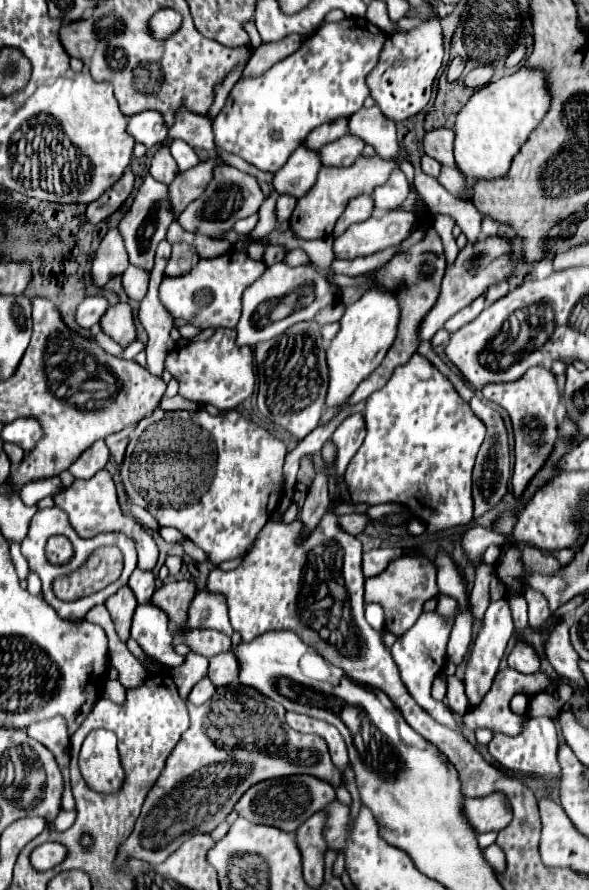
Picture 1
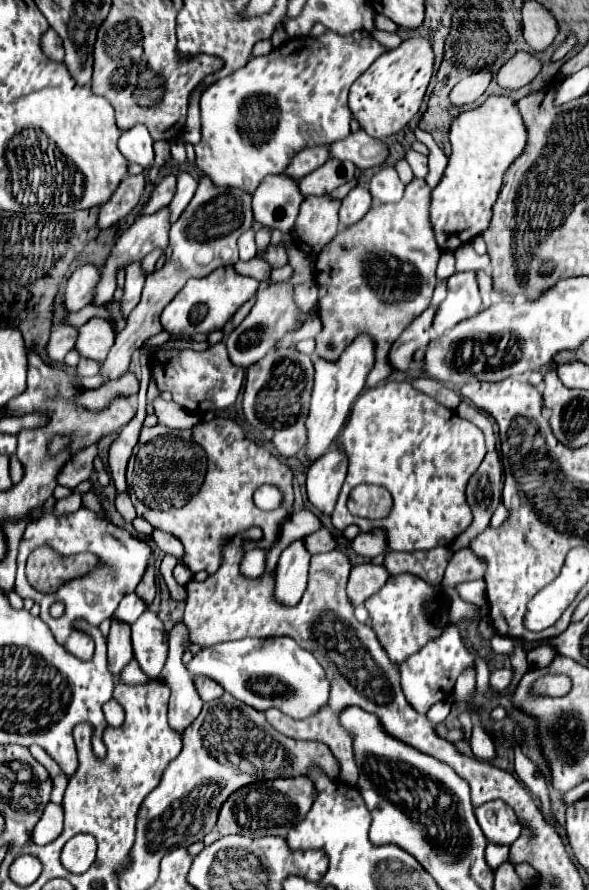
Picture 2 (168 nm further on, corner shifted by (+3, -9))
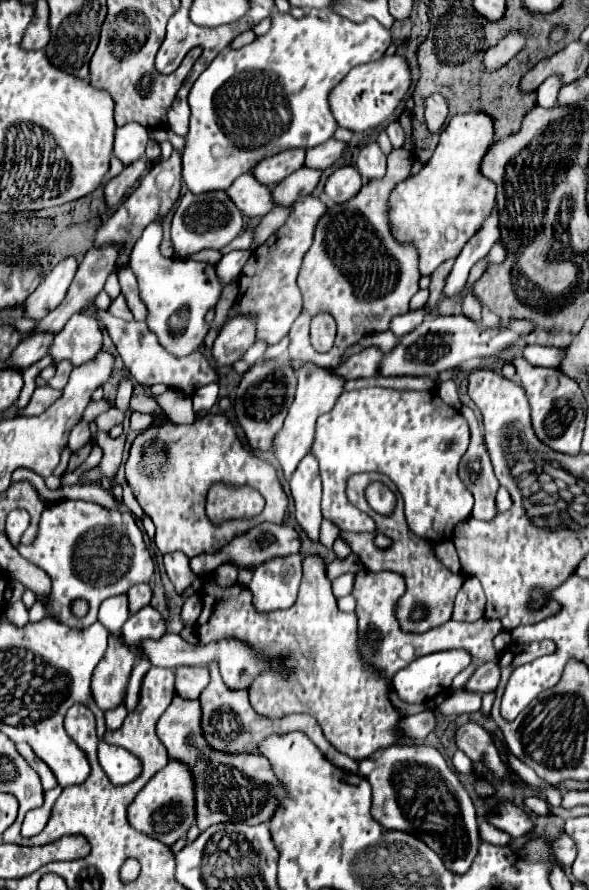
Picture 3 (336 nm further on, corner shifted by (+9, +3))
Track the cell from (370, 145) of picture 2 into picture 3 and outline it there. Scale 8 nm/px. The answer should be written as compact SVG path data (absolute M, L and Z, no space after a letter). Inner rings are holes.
M329 138L325 144L319 144L315 148L309 148L305 152L305 162L303 166L307 168L315 168L315 170L325 170L329 168L345 150L343 142L337 142L333 138Z

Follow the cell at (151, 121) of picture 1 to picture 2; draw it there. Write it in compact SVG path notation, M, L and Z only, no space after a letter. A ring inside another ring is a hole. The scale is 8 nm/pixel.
M135 124L121 134L119 150L129 162L137 162L143 168L153 164L153 138L143 124Z

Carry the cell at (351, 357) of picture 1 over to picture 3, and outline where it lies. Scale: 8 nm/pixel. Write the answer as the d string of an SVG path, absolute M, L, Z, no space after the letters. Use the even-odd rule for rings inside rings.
M307 362L297 372L297 378L299 378L299 384L297 384L295 400L293 400L293 404L289 408L289 414L287 414L281 430L273 438L273 448L271 448L275 458L277 458L277 462L281 464L283 476L287 480L295 472L297 464L309 454L309 444L313 442L313 428L315 428L317 418L333 408L333 404L337 402L337 398L343 392L343 384L345 384L345 380L341 380L339 376L331 376L331 370L319 368L319 366L311 364L311 362Z

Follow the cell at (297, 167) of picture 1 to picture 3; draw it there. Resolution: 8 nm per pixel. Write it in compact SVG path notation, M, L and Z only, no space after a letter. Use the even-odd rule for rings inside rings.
M243 174L239 176L229 188L227 196L233 200L233 204L245 214L245 216L265 216L273 210L273 204L269 204L269 192L271 188L265 188L263 184L257 184L253 176Z

